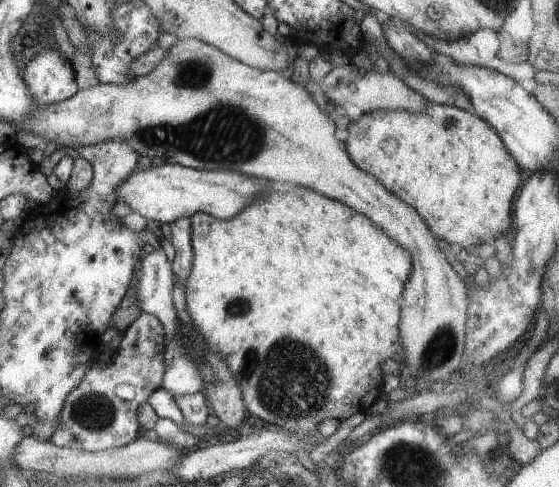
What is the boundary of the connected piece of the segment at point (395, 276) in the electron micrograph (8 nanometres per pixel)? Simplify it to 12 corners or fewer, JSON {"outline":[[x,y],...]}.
{"outline":[[271,190],[191,216],[186,309],[246,410],[379,406],[410,252]]}

